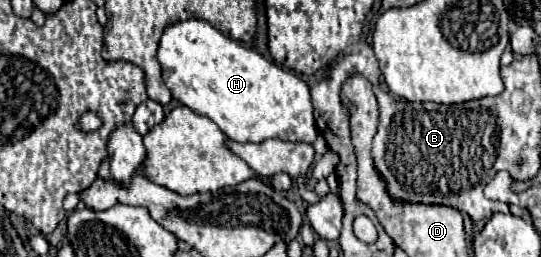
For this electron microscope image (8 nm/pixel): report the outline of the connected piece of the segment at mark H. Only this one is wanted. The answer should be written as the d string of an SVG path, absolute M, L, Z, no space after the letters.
M204 19L166 25L158 45L158 63L172 97L194 113L212 119L228 139L240 143L282 139L312 145L318 137L306 81L294 71L228 39Z

